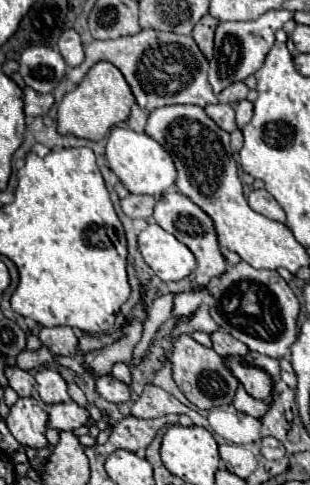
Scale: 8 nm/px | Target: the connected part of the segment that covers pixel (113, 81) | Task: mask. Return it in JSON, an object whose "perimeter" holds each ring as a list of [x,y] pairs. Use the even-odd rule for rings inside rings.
{"perimeter":[[[97,62],[81,84],[77,84],[59,104],[57,132],[61,136],[77,136],[87,140],[101,140],[113,126],[123,124],[129,118],[129,110],[135,104],[133,92],[125,82],[125,76],[111,62]]]}

